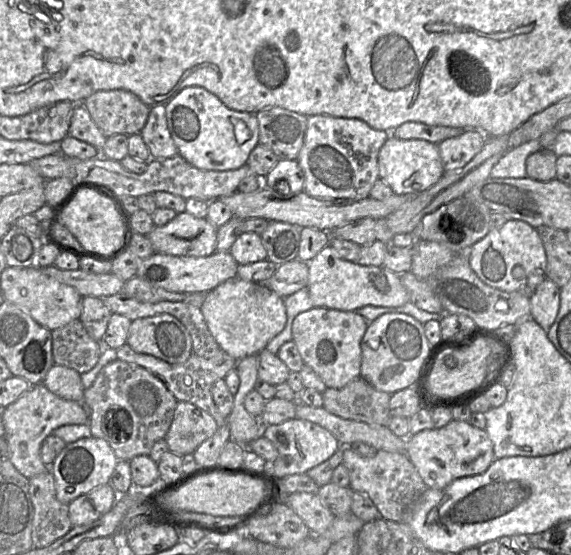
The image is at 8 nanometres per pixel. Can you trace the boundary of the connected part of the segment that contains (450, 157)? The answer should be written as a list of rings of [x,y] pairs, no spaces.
[[[464,129],[461,135],[445,139],[438,143],[439,153],[445,172],[464,167],[478,154],[487,136],[476,129]]]

